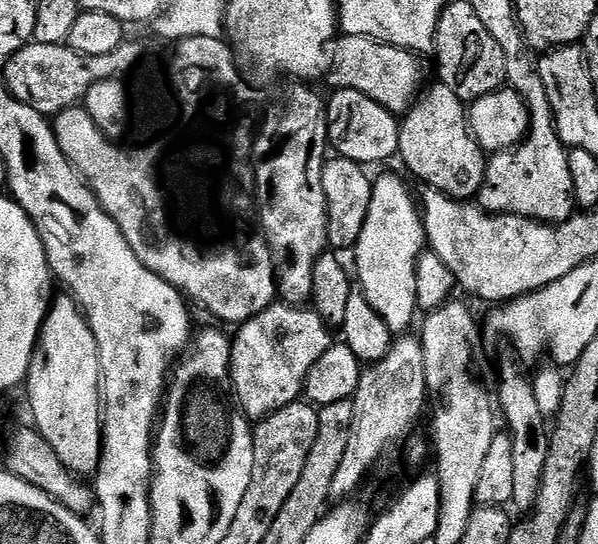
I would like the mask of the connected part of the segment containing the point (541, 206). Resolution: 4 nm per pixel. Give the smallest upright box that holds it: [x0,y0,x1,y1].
[482,61,576,223]

